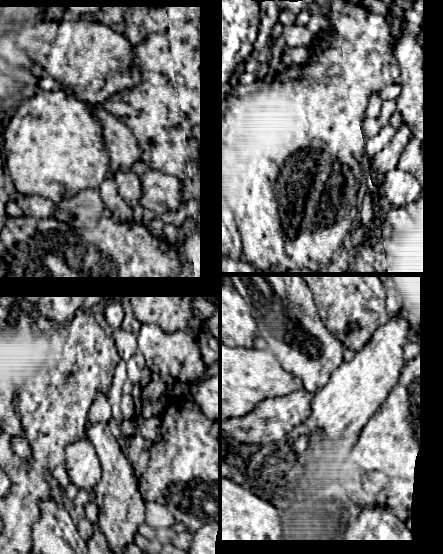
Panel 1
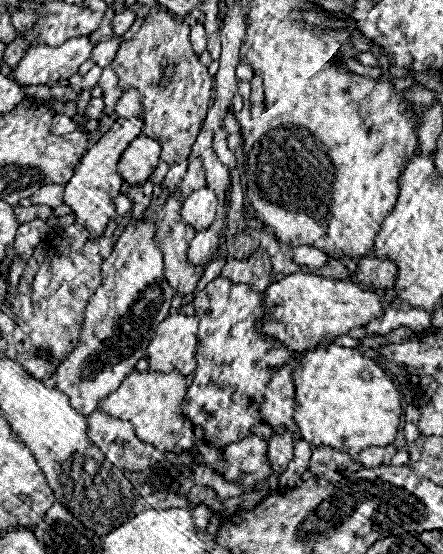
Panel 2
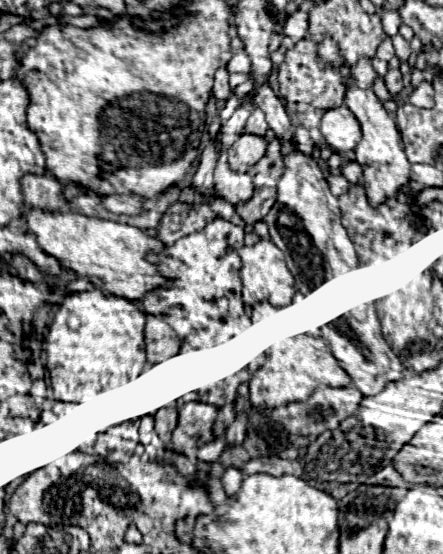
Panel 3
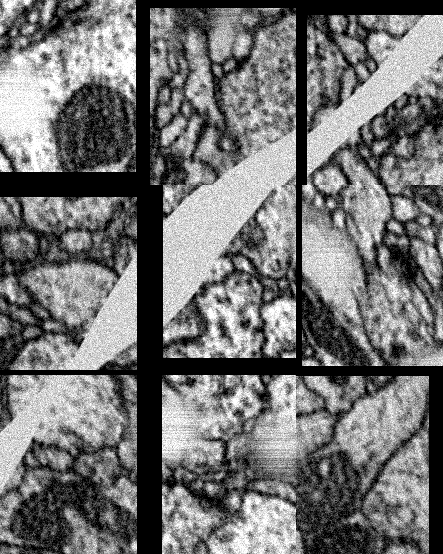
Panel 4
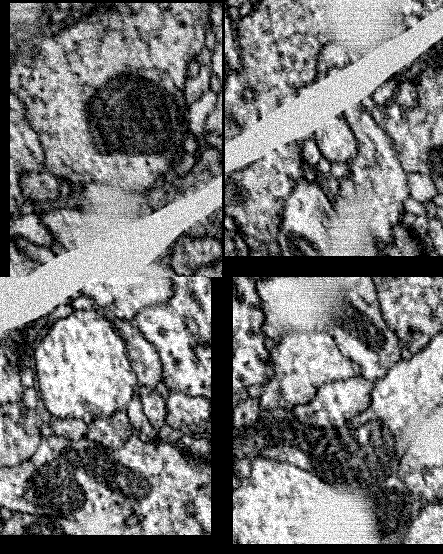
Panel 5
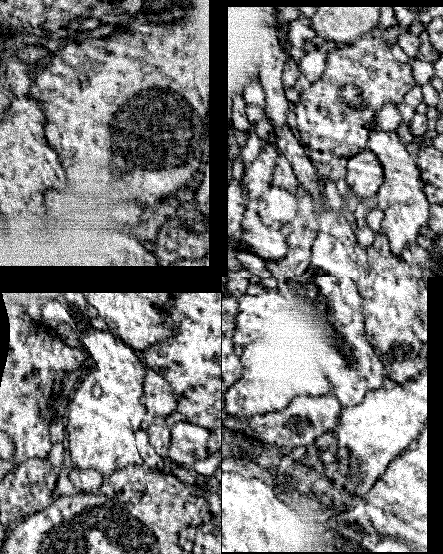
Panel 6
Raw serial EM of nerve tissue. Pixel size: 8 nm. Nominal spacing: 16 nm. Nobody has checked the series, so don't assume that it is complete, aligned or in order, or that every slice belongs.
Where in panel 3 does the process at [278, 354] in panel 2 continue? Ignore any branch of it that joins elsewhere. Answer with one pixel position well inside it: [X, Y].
[203, 298]

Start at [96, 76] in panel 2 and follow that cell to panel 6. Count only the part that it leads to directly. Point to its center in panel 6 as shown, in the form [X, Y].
[431, 97]

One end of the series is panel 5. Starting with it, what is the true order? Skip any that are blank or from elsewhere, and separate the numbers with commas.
5, 4, 1, 2, 6, 3

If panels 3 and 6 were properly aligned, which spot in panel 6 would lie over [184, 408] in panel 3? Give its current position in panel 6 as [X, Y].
[175, 427]

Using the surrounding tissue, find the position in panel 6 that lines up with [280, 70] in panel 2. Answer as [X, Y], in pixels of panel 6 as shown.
[198, 68]

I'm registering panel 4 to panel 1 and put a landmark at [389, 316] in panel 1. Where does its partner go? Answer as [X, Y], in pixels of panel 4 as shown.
[436, 347]

